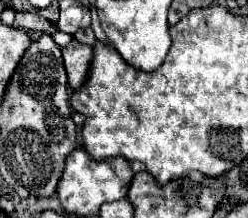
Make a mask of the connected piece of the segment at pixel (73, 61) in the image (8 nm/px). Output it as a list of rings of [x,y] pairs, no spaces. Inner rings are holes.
[[[75,39],[63,49],[63,61],[65,61],[71,89],[77,89],[77,87],[81,87],[81,83],[87,81],[87,73],[91,69],[91,59],[93,59],[93,49]]]

